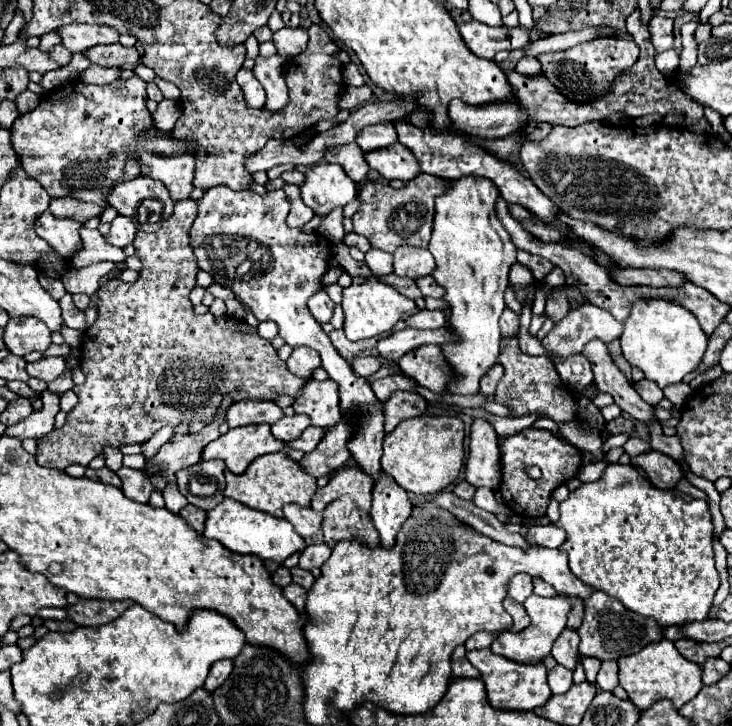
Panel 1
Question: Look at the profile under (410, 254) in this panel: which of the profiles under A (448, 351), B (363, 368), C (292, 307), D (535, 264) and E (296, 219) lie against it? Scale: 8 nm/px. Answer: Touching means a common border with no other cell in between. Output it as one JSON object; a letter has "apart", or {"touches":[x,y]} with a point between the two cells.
{"A":{"touches":[433,258]},"B":"apart","C":"apart","D":"apart","E":"apart"}

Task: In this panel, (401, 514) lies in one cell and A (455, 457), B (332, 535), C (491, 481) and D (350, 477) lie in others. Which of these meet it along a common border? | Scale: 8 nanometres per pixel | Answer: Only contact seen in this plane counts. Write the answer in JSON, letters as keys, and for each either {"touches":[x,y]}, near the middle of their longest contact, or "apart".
{"A":{"touches":[395,481]},"B":{"touches":[374,527]},"C":"apart","D":{"touches":[371,497]}}

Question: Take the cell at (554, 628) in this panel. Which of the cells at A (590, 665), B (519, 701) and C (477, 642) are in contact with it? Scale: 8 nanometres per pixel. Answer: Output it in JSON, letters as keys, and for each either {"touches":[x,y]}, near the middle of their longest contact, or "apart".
{"A":"apart","B":{"touches":[512,659]},"C":{"touches":[492,640]}}

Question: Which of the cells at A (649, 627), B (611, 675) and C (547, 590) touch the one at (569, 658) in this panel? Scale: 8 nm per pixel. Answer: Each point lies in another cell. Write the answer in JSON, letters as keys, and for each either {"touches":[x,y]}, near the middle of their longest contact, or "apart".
{"A":{"touches":[579,640]},"B":"apart","C":"apart"}

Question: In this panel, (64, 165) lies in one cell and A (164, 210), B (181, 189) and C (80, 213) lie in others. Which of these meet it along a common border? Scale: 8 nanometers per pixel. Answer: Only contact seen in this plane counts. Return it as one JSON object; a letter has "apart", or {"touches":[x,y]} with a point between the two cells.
{"A":{"touches":[116,185]},"B":{"touches":[155,154]},"C":{"touches":[80,199]}}

